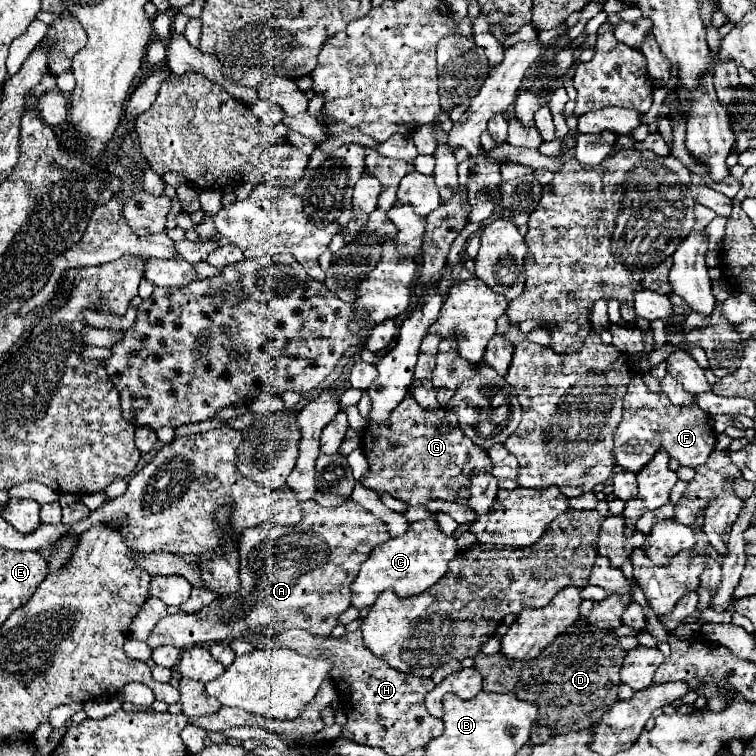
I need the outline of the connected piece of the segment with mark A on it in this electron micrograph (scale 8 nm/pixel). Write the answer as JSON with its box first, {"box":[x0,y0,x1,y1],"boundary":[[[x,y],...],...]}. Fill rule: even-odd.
{"box":[147,500,389,648],"boundary":[[[315,500],[303,502],[303,518],[295,526],[263,524],[257,528],[247,528],[243,532],[243,548],[239,546],[239,578],[241,578],[241,600],[229,600],[219,596],[209,606],[197,614],[169,614],[165,616],[147,638],[151,648],[163,644],[177,644],[177,648],[191,648],[195,644],[209,642],[231,642],[235,638],[251,638],[257,632],[271,632],[277,636],[289,628],[305,628],[315,636],[329,636],[339,624],[339,616],[351,606],[353,592],[351,584],[357,578],[359,566],[369,558],[373,548],[389,540],[387,528],[371,512],[357,506],[357,502],[347,500],[337,508],[323,508]]]}

